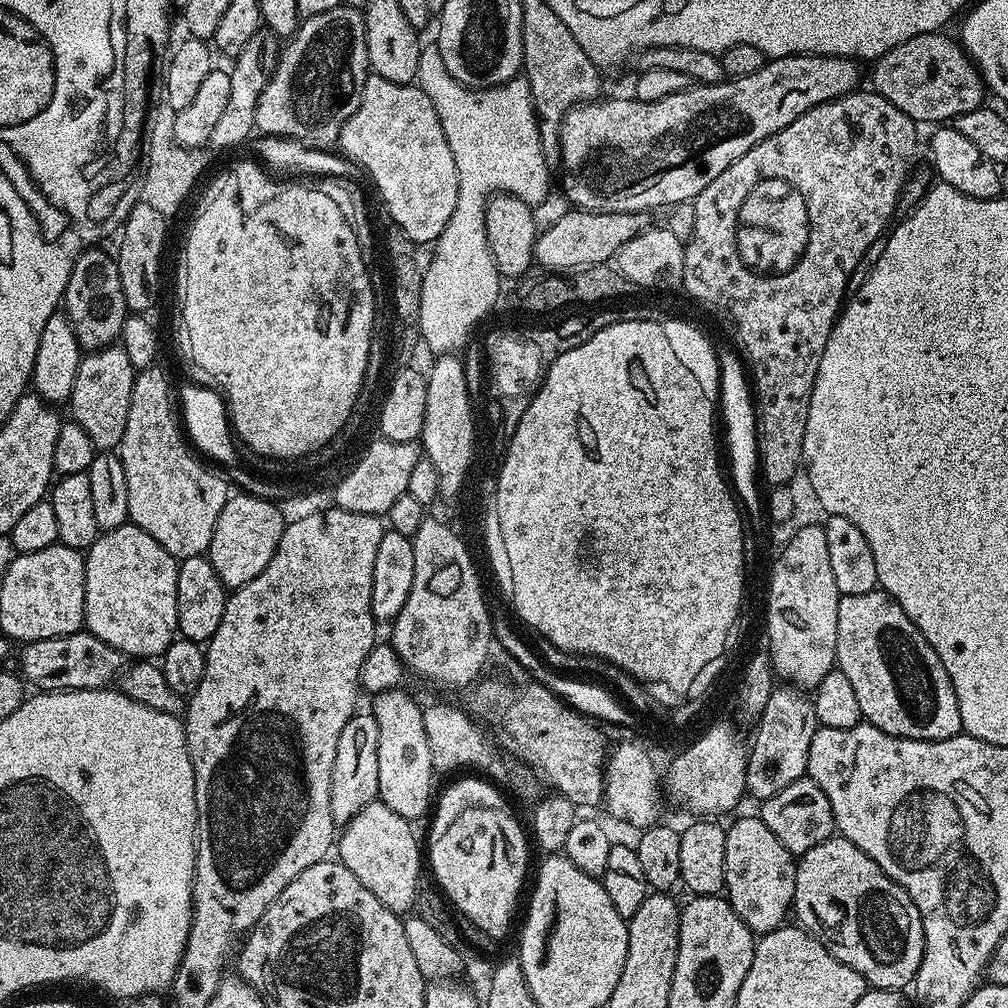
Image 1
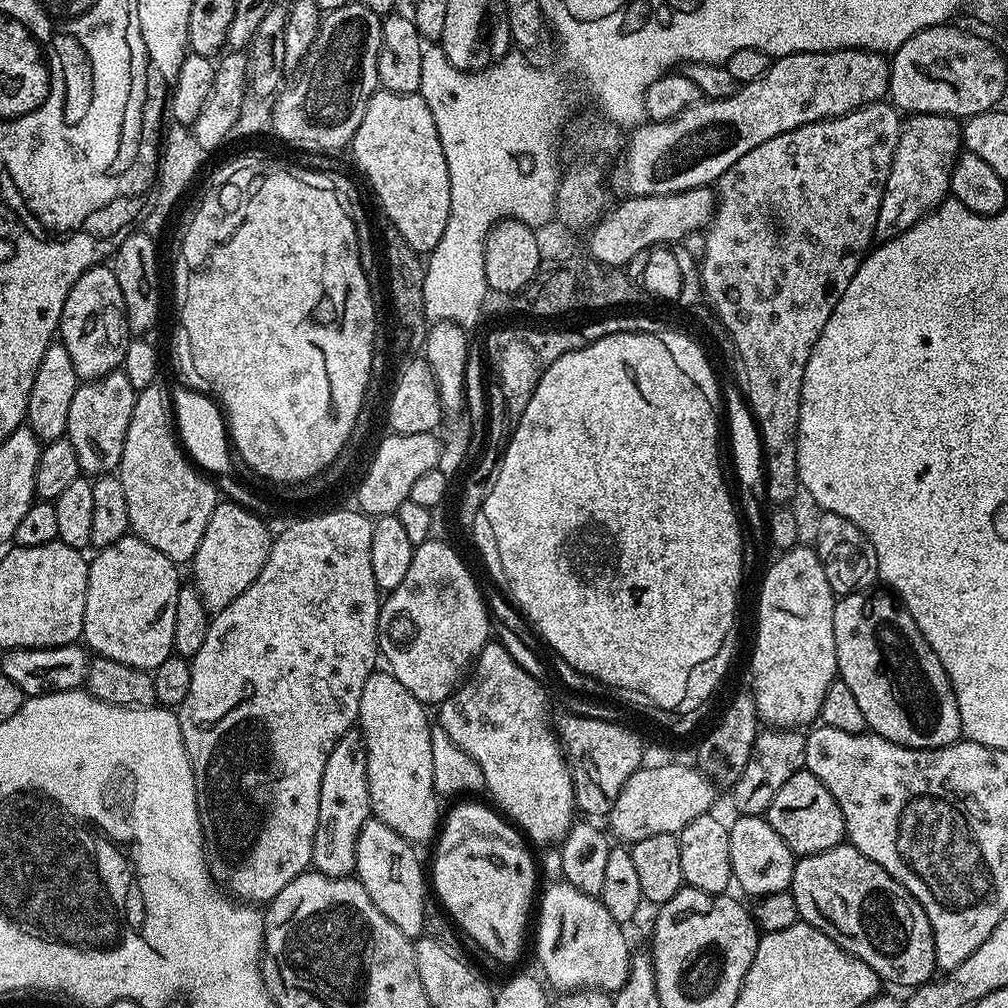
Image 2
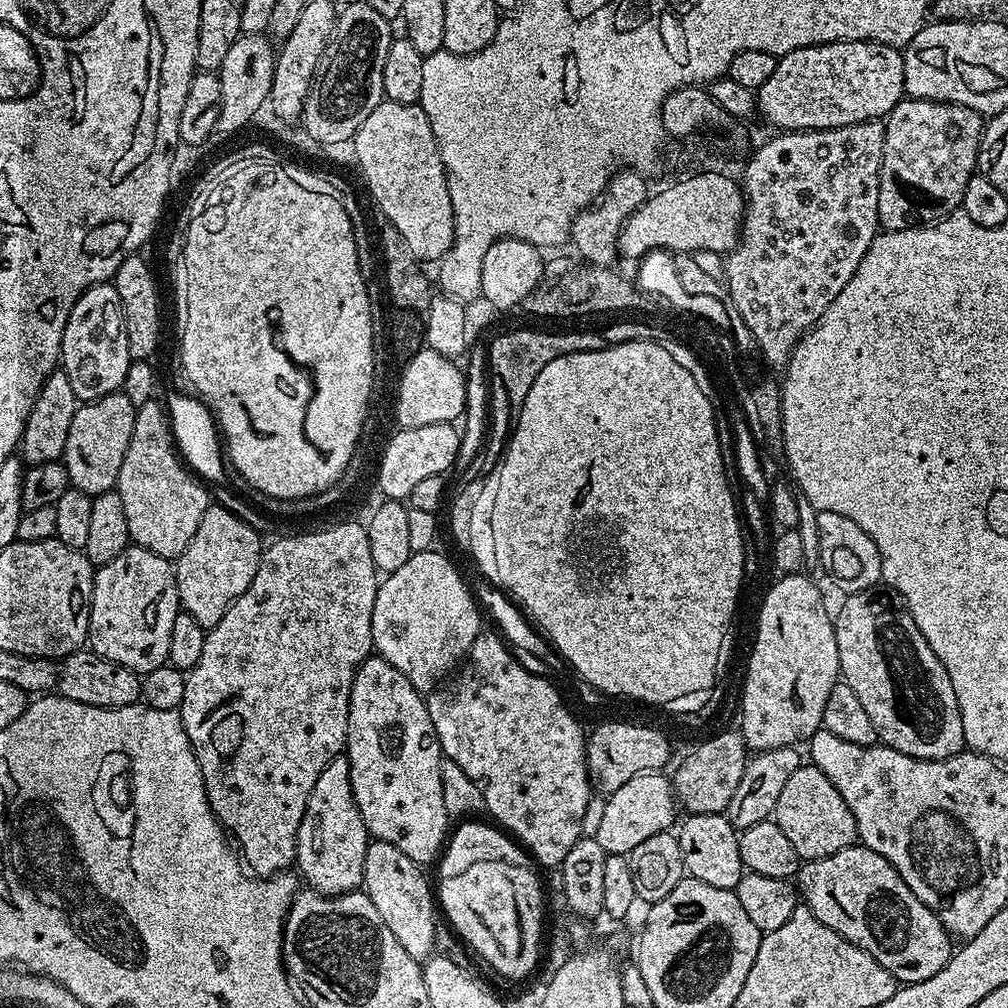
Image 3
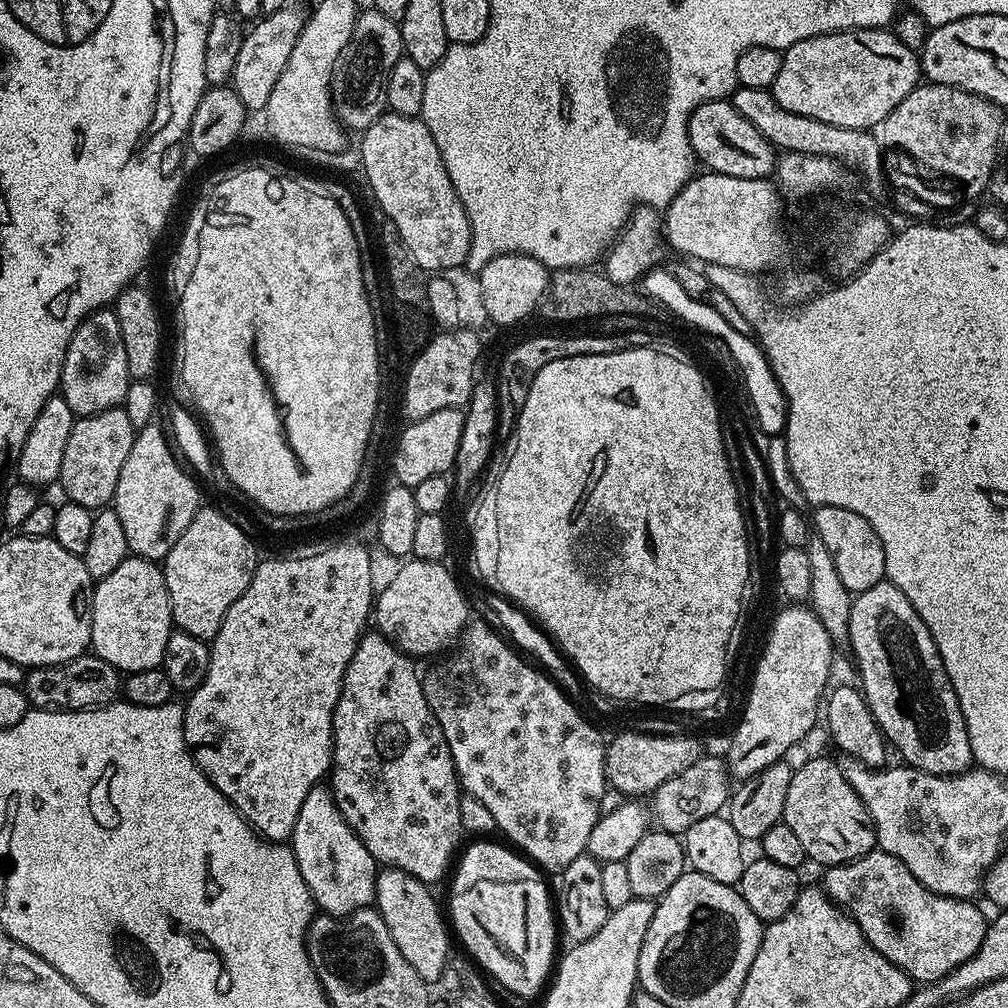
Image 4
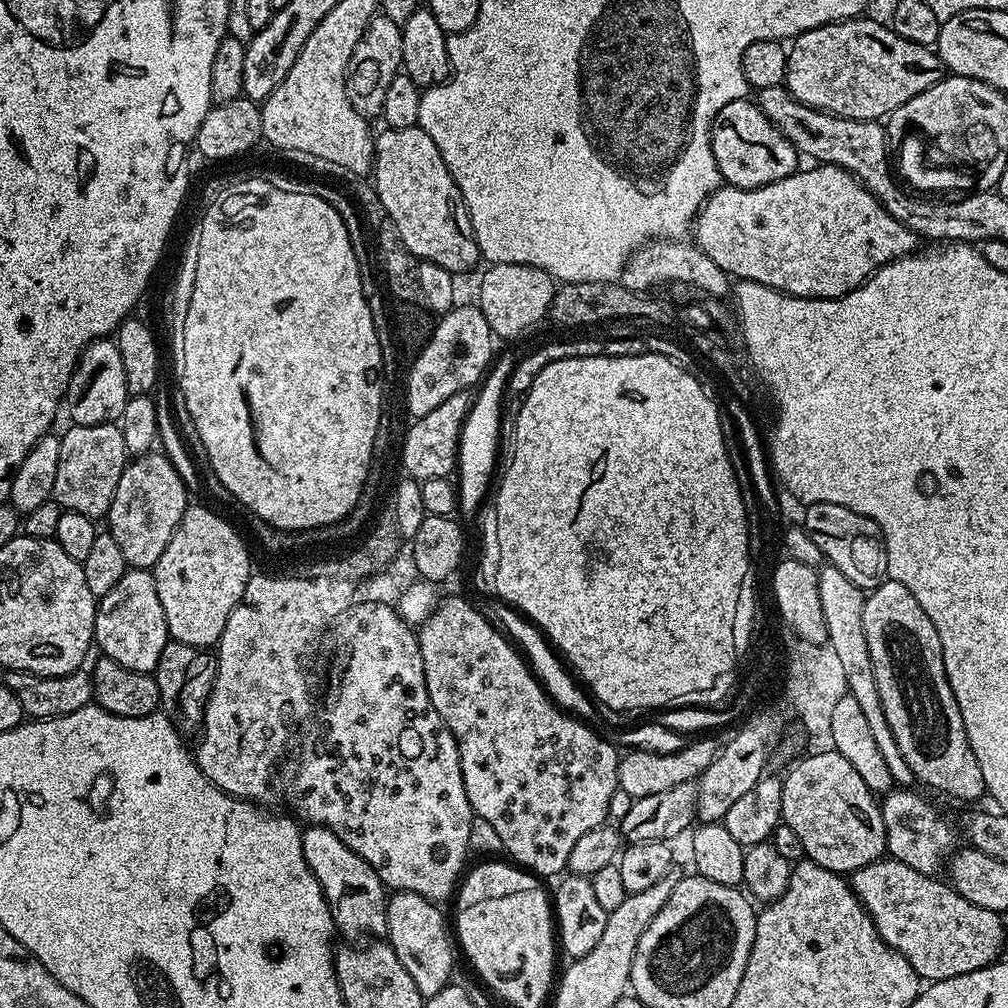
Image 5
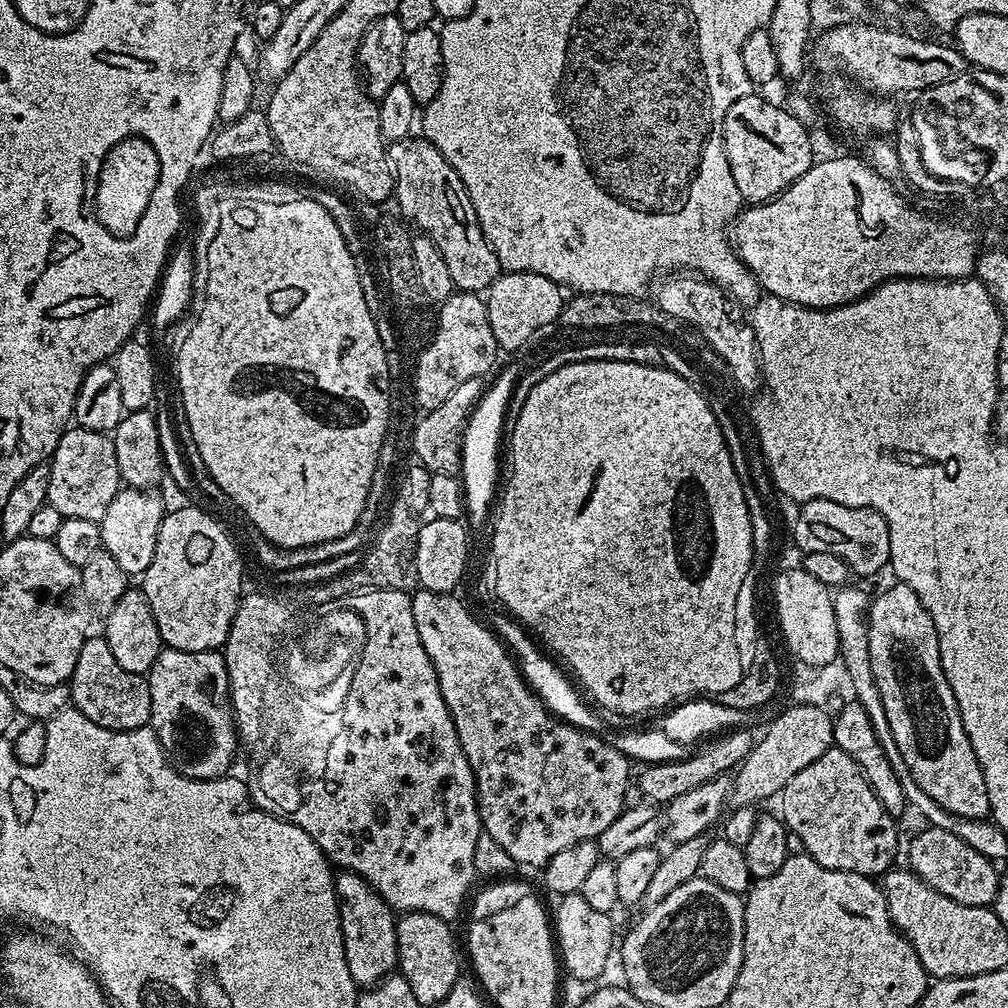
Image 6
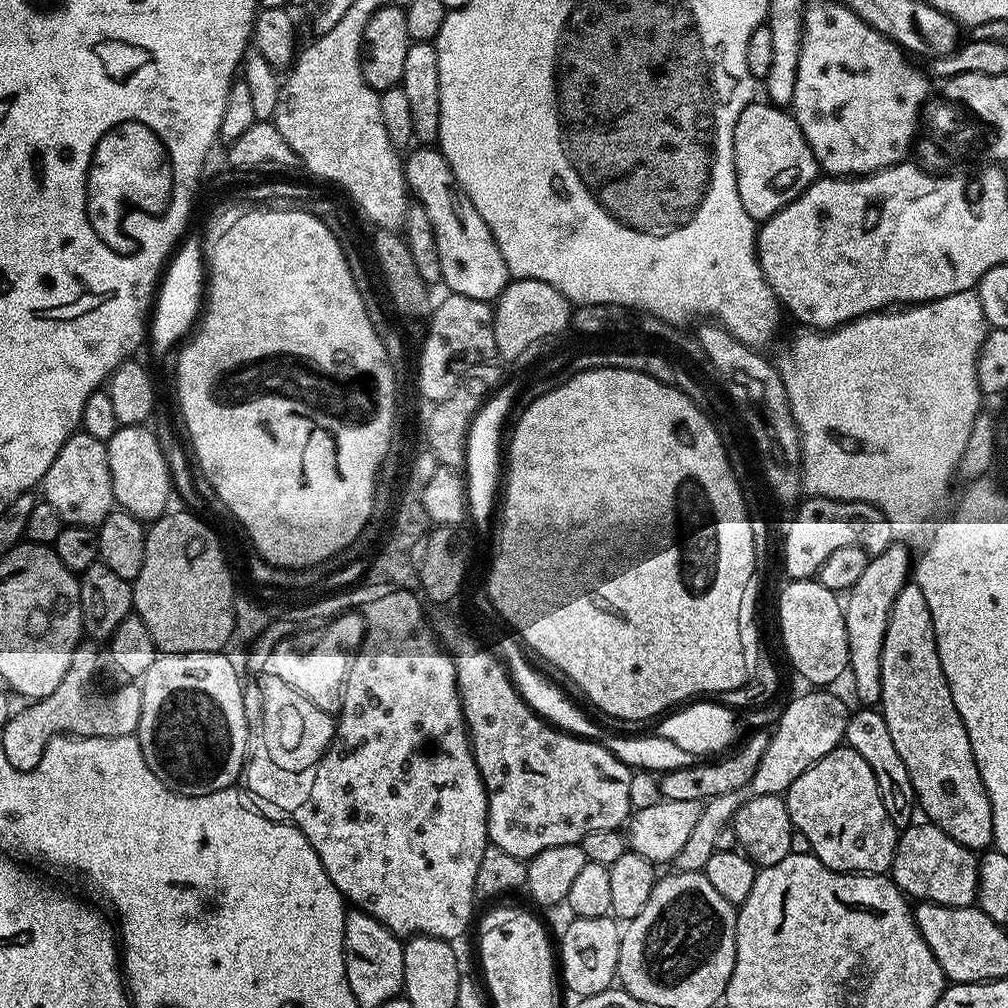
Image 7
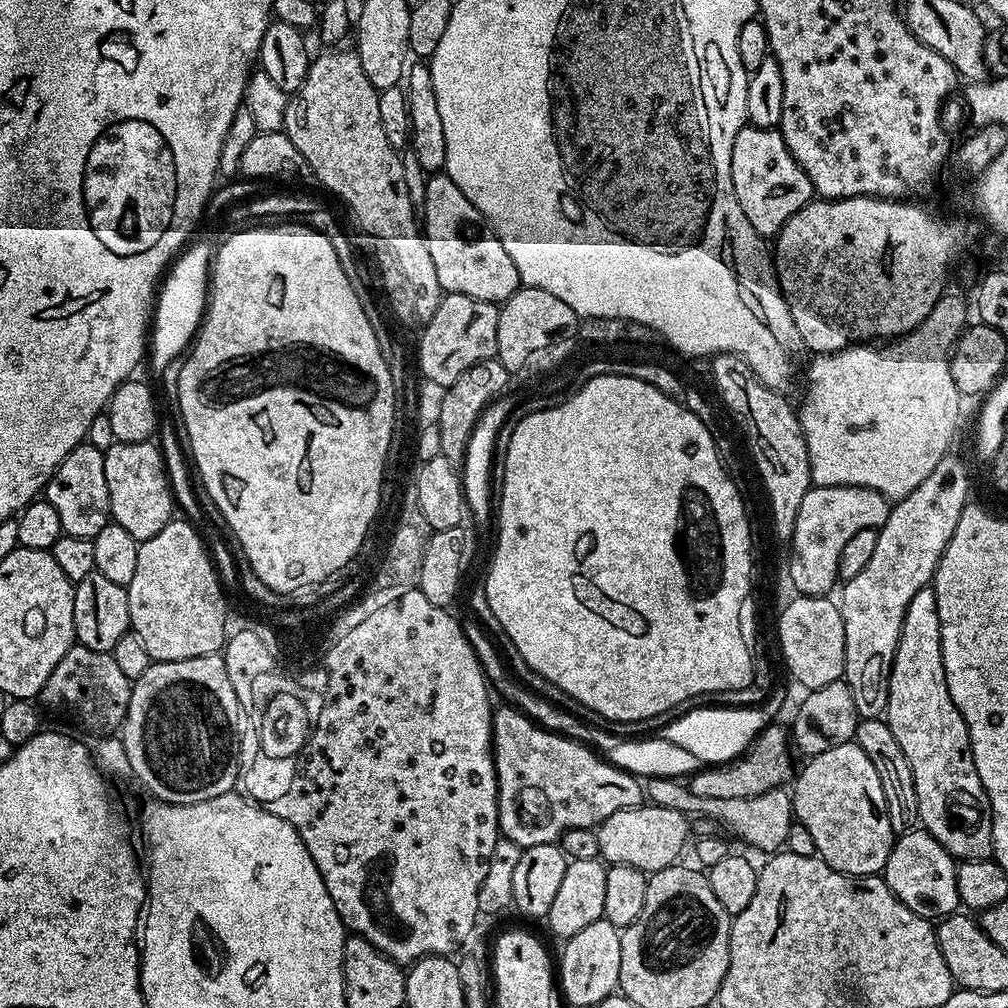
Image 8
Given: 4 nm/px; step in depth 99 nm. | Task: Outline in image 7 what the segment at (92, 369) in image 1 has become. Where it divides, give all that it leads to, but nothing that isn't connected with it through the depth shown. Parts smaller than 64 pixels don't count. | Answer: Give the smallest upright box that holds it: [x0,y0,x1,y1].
[42,430,116,528]

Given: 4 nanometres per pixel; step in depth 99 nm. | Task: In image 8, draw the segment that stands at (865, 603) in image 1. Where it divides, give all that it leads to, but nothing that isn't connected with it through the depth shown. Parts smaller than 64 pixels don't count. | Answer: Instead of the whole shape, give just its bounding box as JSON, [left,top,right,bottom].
[886,587,992,861]

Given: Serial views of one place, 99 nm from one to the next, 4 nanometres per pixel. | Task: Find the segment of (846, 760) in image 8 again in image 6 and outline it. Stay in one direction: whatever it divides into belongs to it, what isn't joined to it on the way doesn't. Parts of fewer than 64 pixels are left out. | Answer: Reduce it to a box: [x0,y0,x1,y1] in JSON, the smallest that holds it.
[780,748,897,878]

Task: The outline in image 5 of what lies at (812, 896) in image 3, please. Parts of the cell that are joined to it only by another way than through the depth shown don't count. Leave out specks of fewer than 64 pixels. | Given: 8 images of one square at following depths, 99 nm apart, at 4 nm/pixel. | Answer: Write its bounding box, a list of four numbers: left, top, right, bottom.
[850,858,1004,982]

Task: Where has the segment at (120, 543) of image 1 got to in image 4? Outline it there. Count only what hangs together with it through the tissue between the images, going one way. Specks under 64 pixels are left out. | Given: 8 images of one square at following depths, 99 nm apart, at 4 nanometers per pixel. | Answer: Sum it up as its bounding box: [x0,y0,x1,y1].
[91,555,174,674]

